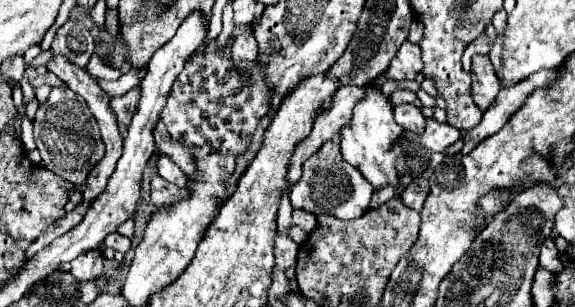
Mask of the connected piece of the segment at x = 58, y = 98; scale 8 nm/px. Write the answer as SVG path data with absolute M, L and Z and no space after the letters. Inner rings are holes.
M67 87L51 89L49 99L37 109L37 115L33 119L33 131L37 149L43 159L43 167L69 183L85 183L89 171L105 155L105 145L99 135L99 125L95 117L91 115L87 103Z

